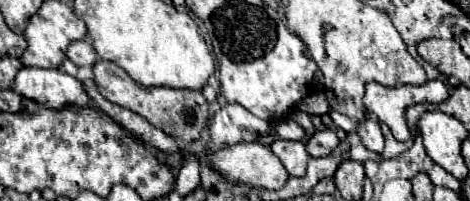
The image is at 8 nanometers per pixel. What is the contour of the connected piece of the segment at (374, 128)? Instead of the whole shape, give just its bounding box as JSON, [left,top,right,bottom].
[357,116,383,154]

